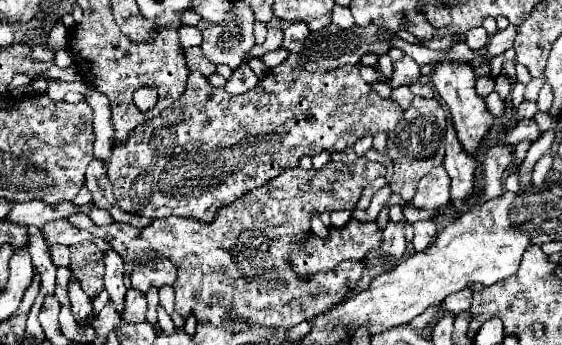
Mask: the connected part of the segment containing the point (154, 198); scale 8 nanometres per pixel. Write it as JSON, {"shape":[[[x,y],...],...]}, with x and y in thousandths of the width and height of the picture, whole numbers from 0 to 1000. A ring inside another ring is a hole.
{"shape":[[[514,154],[500,188],[475,206],[472,229],[464,229],[450,264],[422,281],[399,255],[384,258],[365,229],[354,206],[343,206],[333,229],[329,275],[322,275],[308,310],[240,368],[230,414],[198,443],[190,513],[215,612],[265,635],[315,623],[375,646],[393,600],[496,513],[507,490],[528,484],[536,455],[557,455],[571,438],[610,438],[649,391],[696,380],[717,333],[696,287],[678,287],[667,258],[642,229],[632,188],[582,212],[550,212],[536,194],[528,154]]]}

